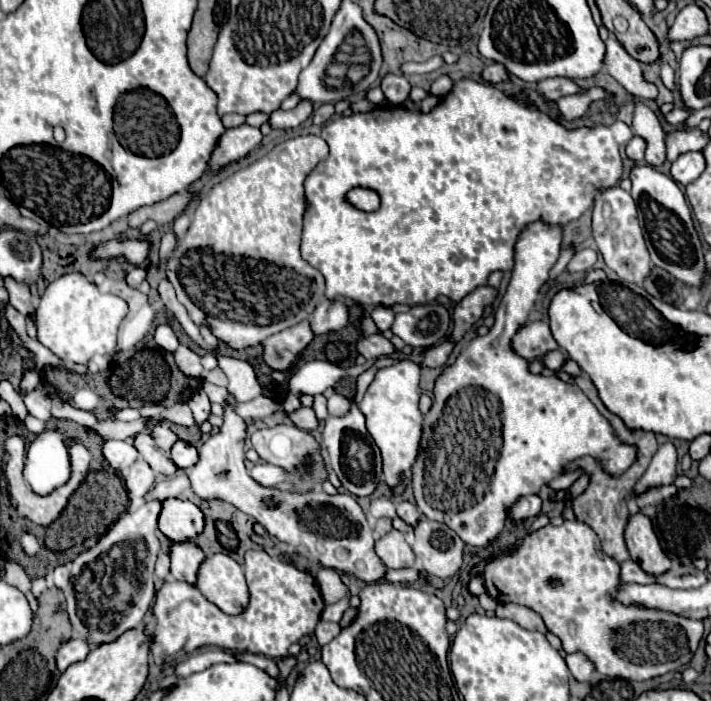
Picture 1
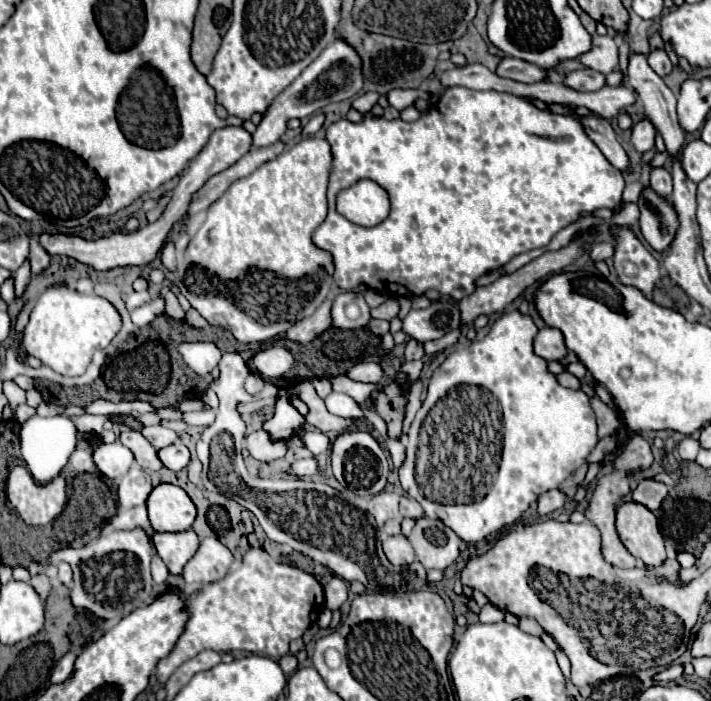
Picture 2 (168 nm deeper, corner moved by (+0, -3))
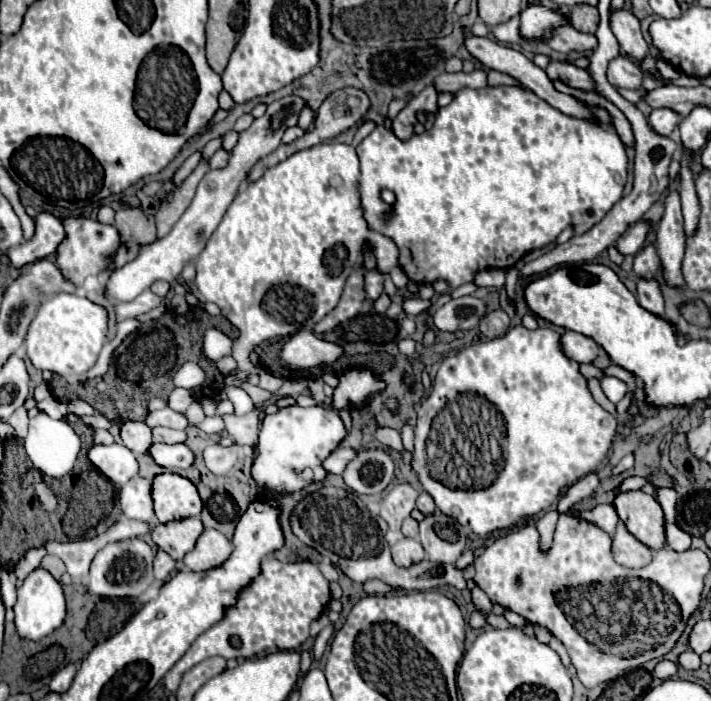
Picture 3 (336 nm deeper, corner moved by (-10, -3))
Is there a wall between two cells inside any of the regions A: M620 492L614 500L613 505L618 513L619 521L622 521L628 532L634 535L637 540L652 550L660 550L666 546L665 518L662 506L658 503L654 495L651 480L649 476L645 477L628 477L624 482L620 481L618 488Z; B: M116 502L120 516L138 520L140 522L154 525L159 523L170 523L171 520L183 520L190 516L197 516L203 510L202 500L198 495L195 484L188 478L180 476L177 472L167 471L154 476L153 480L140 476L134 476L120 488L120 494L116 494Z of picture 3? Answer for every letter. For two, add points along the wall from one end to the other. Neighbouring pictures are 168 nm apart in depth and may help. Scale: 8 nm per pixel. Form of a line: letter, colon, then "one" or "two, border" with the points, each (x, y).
A: two, border (651, 491), (636, 489), (634, 491), (620, 492)
B: two, border (151, 480), (152, 509), (158, 521)

